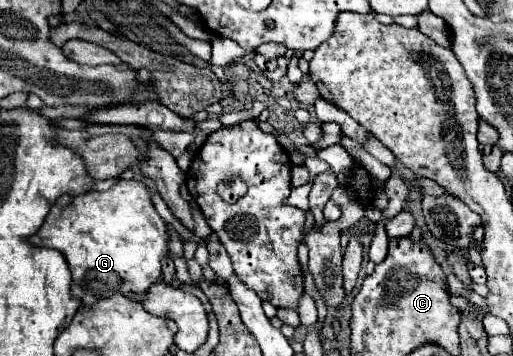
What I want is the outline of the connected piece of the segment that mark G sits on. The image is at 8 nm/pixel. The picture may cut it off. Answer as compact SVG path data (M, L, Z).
M120 179L108 191L88 191L76 197L60 197L50 209L40 231L30 237L32 245L58 249L66 257L72 271L72 295L84 305L94 305L98 299L110 297L116 291L126 297L142 293L150 289L150 285L158 283L162 277L162 261L168 257L168 241L168 227L154 209L150 189L136 179Z

